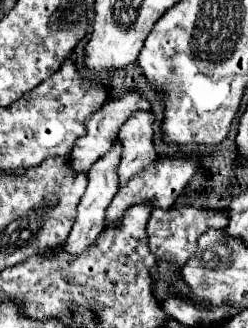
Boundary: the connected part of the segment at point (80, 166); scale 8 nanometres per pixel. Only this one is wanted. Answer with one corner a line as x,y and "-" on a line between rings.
126,89
122,95
118,97
110,97
94,115
90,115
86,119
86,135
82,139
78,139
78,143
74,145
74,151
72,151
72,159
70,163
74,165
74,169
80,173
80,171
88,171
108,149
110,145
114,143
114,135
118,135
118,129
126,123
126,119
140,111
140,109
150,109
152,103
148,97
142,97
142,93
138,91
132,91
132,89

